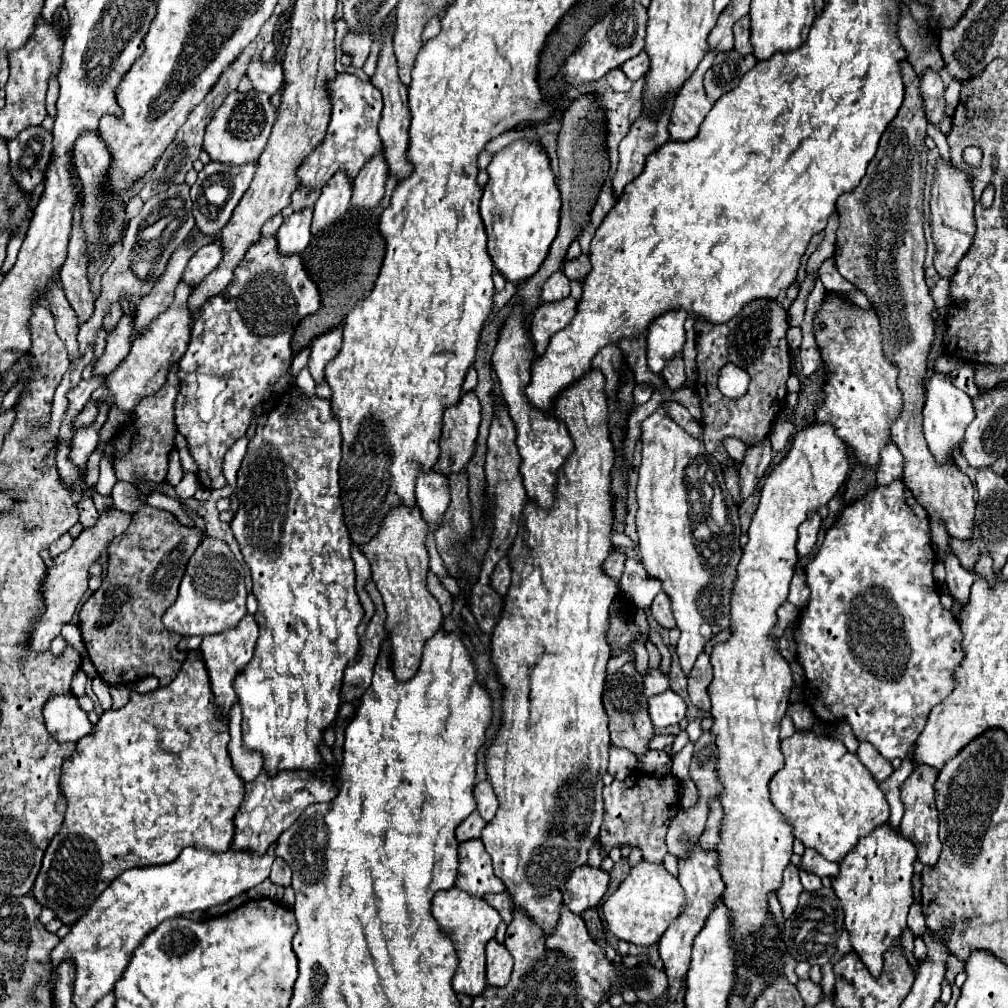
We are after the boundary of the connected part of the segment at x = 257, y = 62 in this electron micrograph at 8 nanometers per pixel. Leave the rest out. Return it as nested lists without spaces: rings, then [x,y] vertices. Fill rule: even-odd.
[[[251,58],[251,64],[247,68],[247,78],[253,82],[255,92],[267,92],[273,96],[284,83],[284,73],[281,64],[271,60],[269,64],[261,64],[261,58]]]

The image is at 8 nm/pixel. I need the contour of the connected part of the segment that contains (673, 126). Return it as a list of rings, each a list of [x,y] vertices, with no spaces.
[[[715,54],[705,56],[699,68],[683,84],[683,90],[677,92],[675,108],[673,108],[671,124],[669,124],[671,140],[691,140],[699,132],[701,122],[705,120],[707,112],[711,110],[711,102],[707,100],[705,88],[703,88],[703,72],[711,68],[713,58]]]

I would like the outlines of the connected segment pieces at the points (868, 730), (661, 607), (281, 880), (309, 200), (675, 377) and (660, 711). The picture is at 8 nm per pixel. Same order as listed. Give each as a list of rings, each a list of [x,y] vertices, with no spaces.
[[[897,480],[889,486],[879,486],[873,492],[869,492],[865,498],[861,498],[855,504],[851,504],[849,508],[845,508],[839,522],[827,530],[825,540],[823,540],[819,552],[815,554],[815,558],[805,564],[807,584],[811,588],[811,600],[799,614],[795,640],[797,640],[797,660],[805,668],[807,686],[809,686],[807,702],[811,704],[813,712],[821,720],[827,720],[827,722],[847,720],[851,724],[853,732],[857,734],[859,742],[867,740],[867,742],[875,744],[877,750],[887,760],[903,758],[907,754],[909,746],[919,738],[919,734],[925,728],[925,722],[927,722],[931,708],[935,704],[939,704],[953,690],[951,674],[963,658],[963,650],[961,650],[963,636],[959,630],[959,622],[939,602],[939,590],[935,588],[937,584],[933,578],[933,564],[935,564],[935,550],[929,542],[929,516],[927,516],[925,508],[911,496],[911,492],[905,488],[905,484],[901,480]]]
[[[659,592],[651,604],[651,614],[653,618],[665,626],[665,628],[675,628],[675,618],[671,616],[671,602],[667,600],[667,594],[665,592]]]
[[[275,858],[273,868],[271,868],[271,882],[273,884],[281,884],[281,886],[289,886],[291,884],[291,868],[287,866],[285,860]]]
[[[297,188],[295,192],[293,192],[293,202],[291,202],[291,206],[293,206],[293,210],[299,210],[299,208],[313,208],[315,206],[315,202],[317,202],[317,198],[319,198],[319,190],[309,190],[309,188]]]
[[[681,356],[673,358],[667,364],[667,368],[663,368],[661,376],[665,378],[665,382],[667,382],[667,386],[671,390],[681,390],[685,386],[685,372],[683,372],[683,360],[681,360]]]
[[[673,690],[649,698],[649,714],[655,728],[679,724],[685,718],[685,712],[687,712],[685,700]]]

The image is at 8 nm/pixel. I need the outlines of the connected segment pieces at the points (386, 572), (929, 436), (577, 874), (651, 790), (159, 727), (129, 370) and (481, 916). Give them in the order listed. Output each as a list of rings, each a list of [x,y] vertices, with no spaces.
[[[395,506],[381,520],[377,536],[373,536],[365,546],[363,554],[371,562],[373,580],[383,596],[387,612],[387,630],[391,638],[393,652],[393,672],[399,680],[409,680],[421,662],[423,644],[441,628],[443,614],[437,598],[427,590],[429,574],[429,554],[425,540],[429,526],[421,516],[419,506]]]
[[[933,372],[933,376],[925,384],[925,408],[923,408],[923,432],[925,440],[933,452],[933,456],[943,462],[949,456],[953,456],[953,448],[961,444],[965,428],[975,420],[975,410],[971,404],[971,398],[959,390],[951,374],[947,372]]]
[[[579,866],[573,870],[571,878],[567,880],[563,904],[569,906],[573,914],[581,914],[587,908],[595,908],[607,892],[609,874],[601,868],[593,866]]]
[[[635,770],[627,780],[619,782],[613,780],[611,786],[603,788],[603,800],[605,800],[605,816],[601,824],[599,840],[603,844],[603,852],[609,854],[609,850],[615,844],[631,844],[641,848],[643,858],[651,862],[661,862],[667,854],[665,846],[665,832],[669,820],[675,816],[673,808],[677,802],[677,786],[679,780],[669,774],[665,778],[657,778],[653,774],[645,774],[641,770]]]
[[[189,652],[181,670],[177,672],[175,680],[167,686],[159,686],[153,692],[141,694],[135,688],[129,690],[131,698],[129,702],[119,708],[119,710],[107,710],[101,714],[99,722],[93,726],[93,732],[87,738],[81,738],[77,742],[77,748],[71,756],[71,760],[67,760],[63,764],[63,780],[61,780],[61,790],[63,796],[67,798],[67,812],[65,812],[65,820],[61,824],[61,830],[57,832],[57,836],[51,840],[45,858],[43,858],[43,866],[39,870],[39,876],[35,880],[35,888],[33,888],[33,896],[43,904],[49,906],[57,912],[57,918],[63,920],[63,924],[75,924],[85,912],[87,908],[99,898],[99,894],[105,890],[105,886],[109,886],[121,872],[133,868],[133,866],[153,866],[153,864],[167,864],[173,862],[183,848],[193,846],[199,850],[211,850],[211,852],[227,852],[233,840],[233,818],[235,812],[239,810],[243,798],[245,798],[245,782],[243,778],[235,772],[227,744],[229,744],[229,720],[225,716],[215,714],[217,706],[215,706],[215,696],[211,692],[211,682],[209,682],[209,674],[205,668],[205,660],[201,656],[201,652]]]
[[[179,282],[175,290],[175,300],[169,306],[169,310],[157,316],[157,320],[153,320],[153,324],[143,336],[133,340],[131,352],[127,354],[127,358],[105,380],[105,386],[113,396],[113,406],[117,406],[119,410],[133,412],[139,400],[159,392],[159,388],[163,388],[163,384],[167,382],[167,372],[171,370],[171,366],[185,354],[189,344],[191,320],[193,320],[191,312],[187,310],[189,294],[191,294],[191,288],[185,282]]]
[[[459,888],[437,892],[431,906],[433,918],[437,920],[441,932],[453,942],[453,948],[459,956],[459,968],[453,978],[453,990],[457,994],[467,996],[479,996],[479,992],[485,990],[487,978],[485,978],[485,944],[495,938],[497,926],[501,924],[499,912],[491,908],[483,898],[475,898]]]

